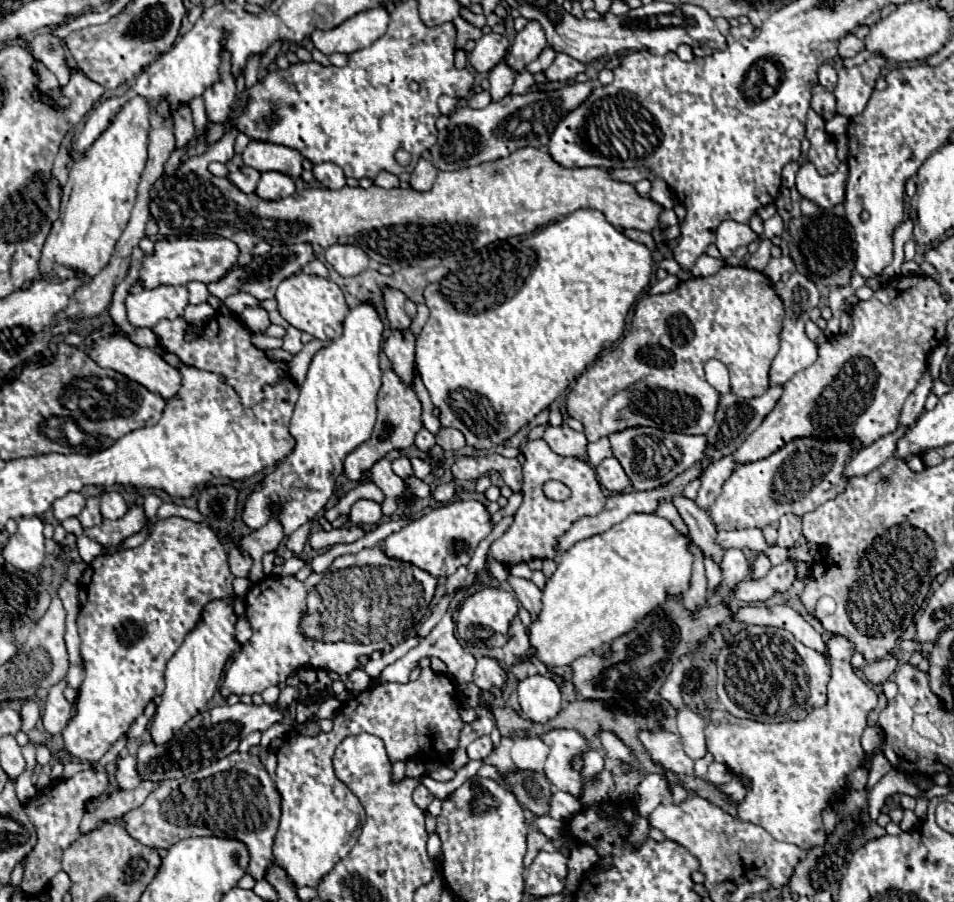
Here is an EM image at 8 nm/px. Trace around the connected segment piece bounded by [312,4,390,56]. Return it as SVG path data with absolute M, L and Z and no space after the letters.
M382 4L378 8L358 12L356 16L348 18L346 22L342 22L332 30L314 30L312 42L326 56L332 52L352 54L356 50L368 48L370 44L374 44L374 40L384 36L388 28L388 20L390 14Z

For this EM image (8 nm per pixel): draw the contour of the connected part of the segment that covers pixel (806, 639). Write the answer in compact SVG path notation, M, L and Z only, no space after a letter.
M742 606L732 614L734 620L744 622L746 626L774 626L794 634L804 646L814 648L816 652L824 652L822 636L790 606Z

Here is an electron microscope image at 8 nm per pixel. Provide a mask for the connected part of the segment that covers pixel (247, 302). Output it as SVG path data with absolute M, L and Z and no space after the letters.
M234 294L234 296L226 298L226 304L230 306L230 310L240 314L246 306L254 306L254 298L250 294Z

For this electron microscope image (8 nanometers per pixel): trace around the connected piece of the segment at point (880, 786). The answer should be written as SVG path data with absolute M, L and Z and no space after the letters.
M892 768L888 774L884 774L876 786L870 790L870 818L876 820L880 814L880 808L884 806L884 800L891 794L905 794L918 798L918 790L914 783L910 782L902 772Z

